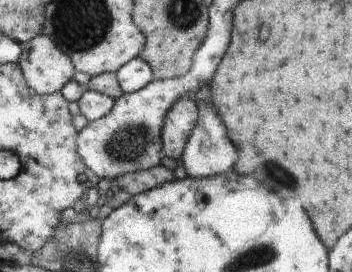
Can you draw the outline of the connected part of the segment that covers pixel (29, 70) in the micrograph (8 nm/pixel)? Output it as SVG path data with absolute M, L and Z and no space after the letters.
M46 33L36 36L34 40L23 44L21 63L27 82L42 95L52 95L59 92L74 75L74 62L56 45L56 42Z

